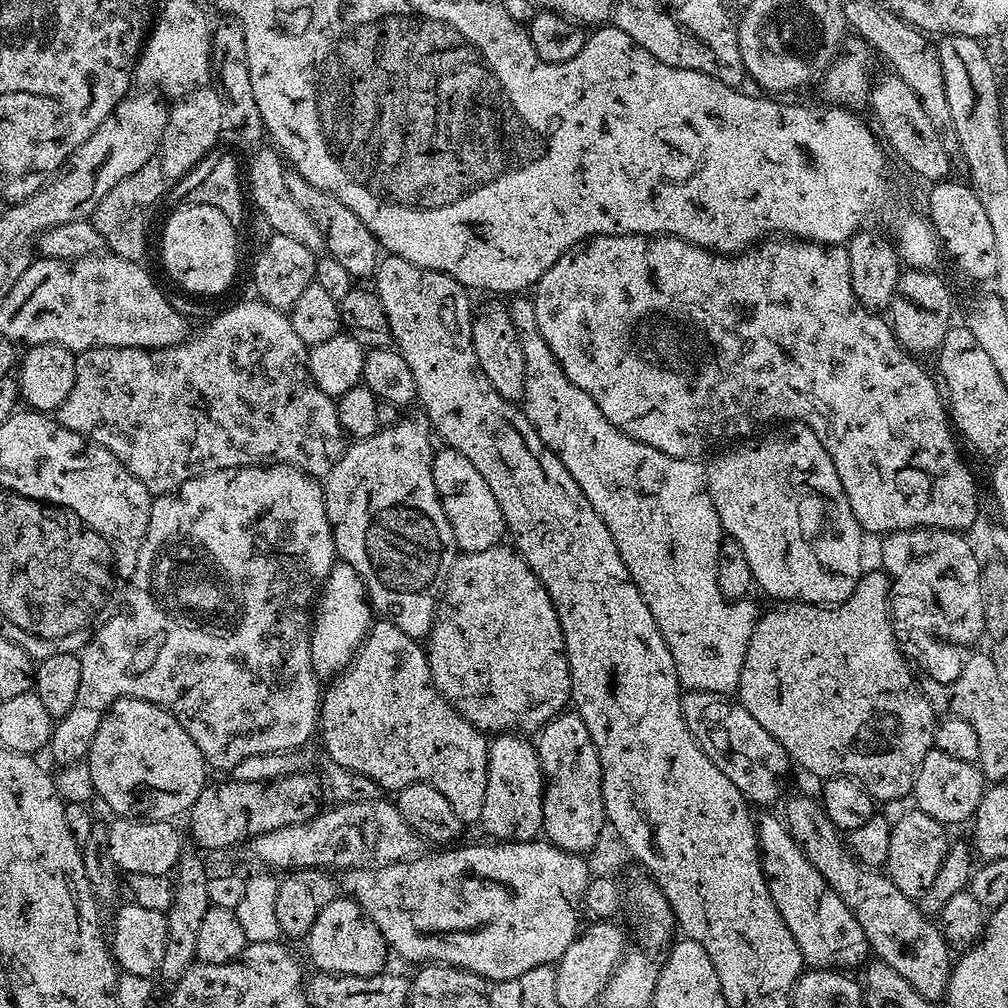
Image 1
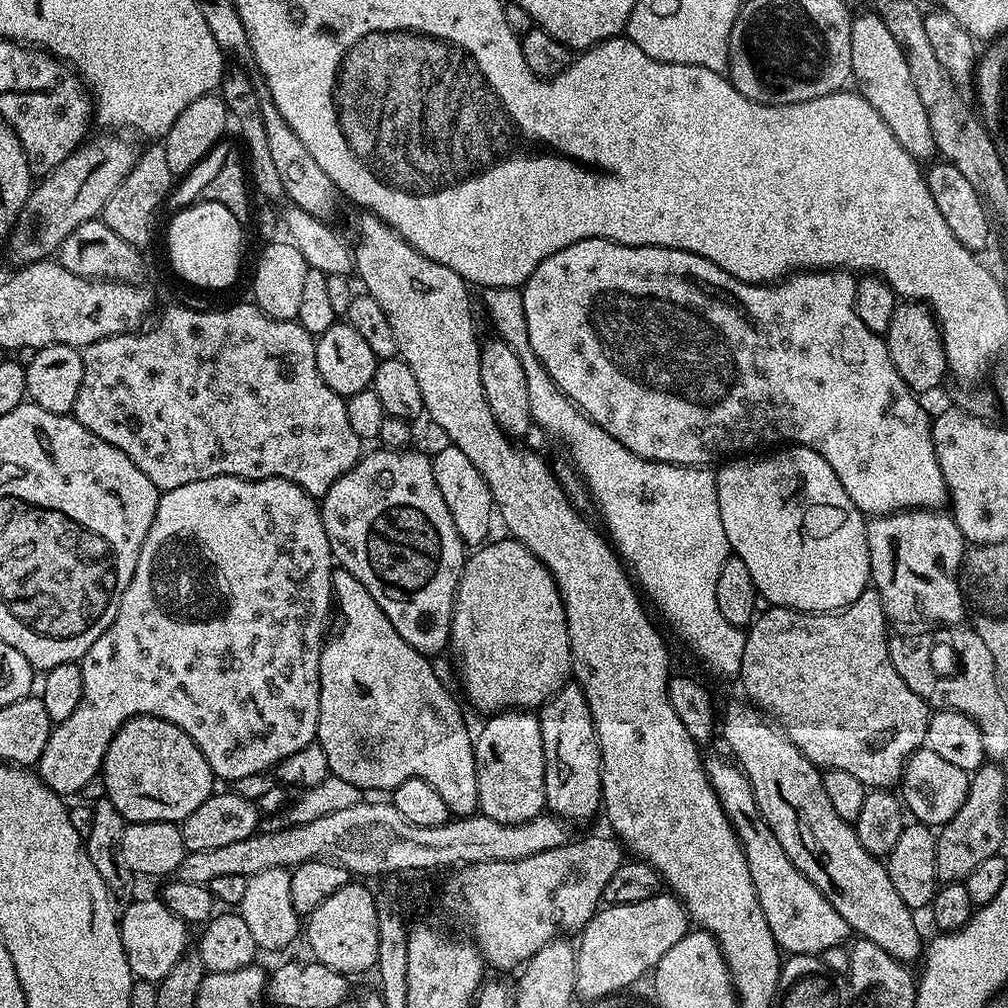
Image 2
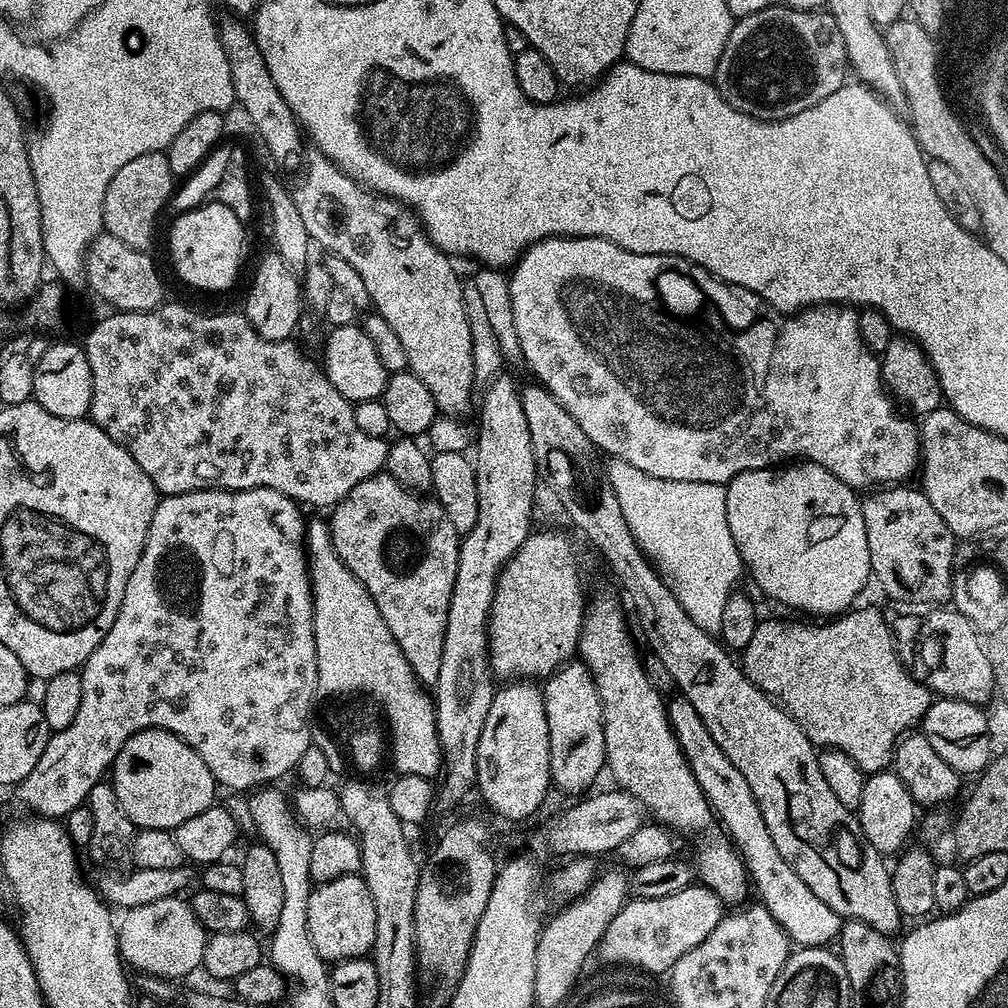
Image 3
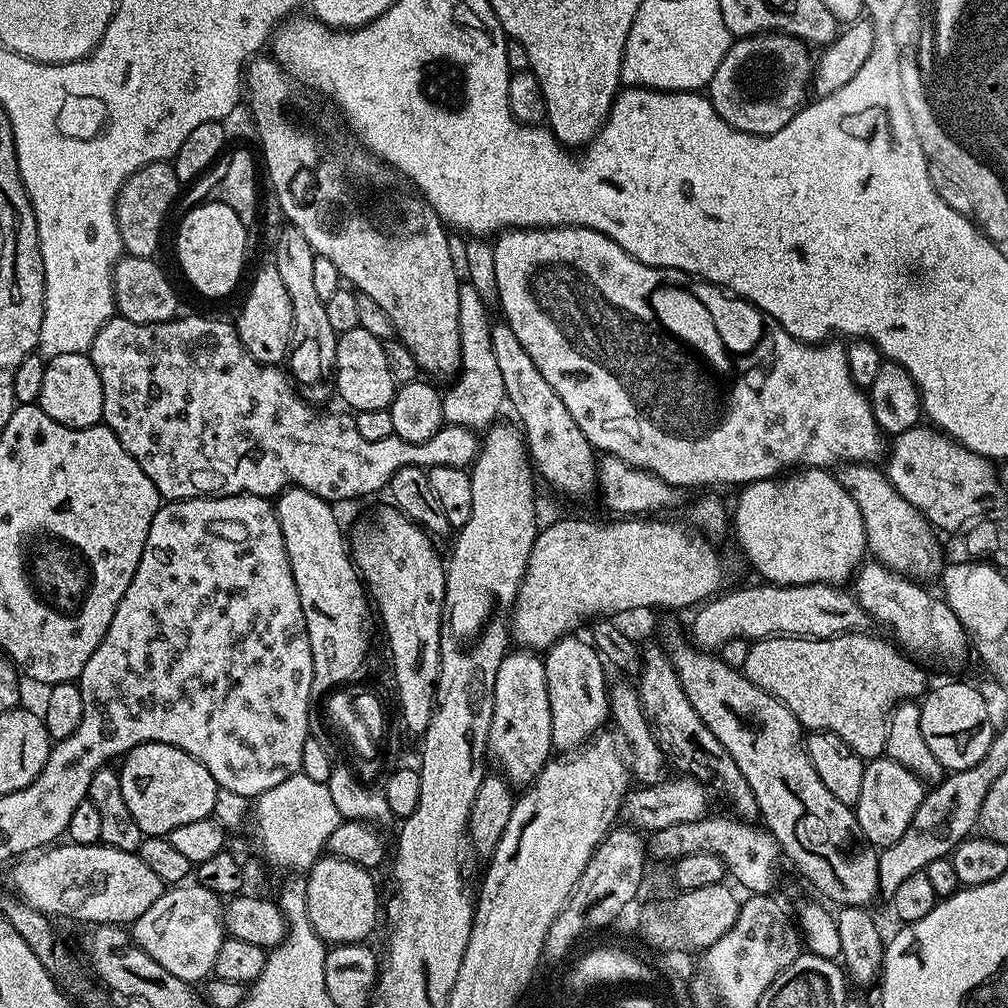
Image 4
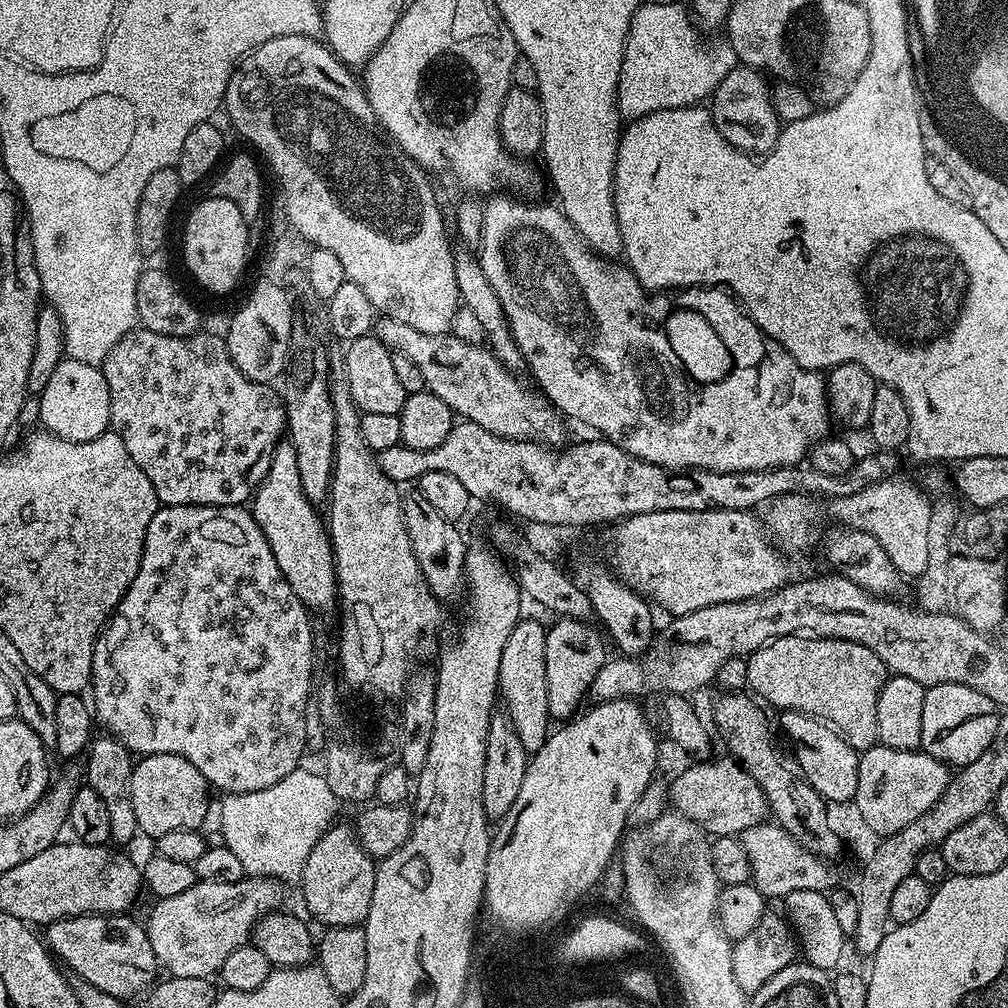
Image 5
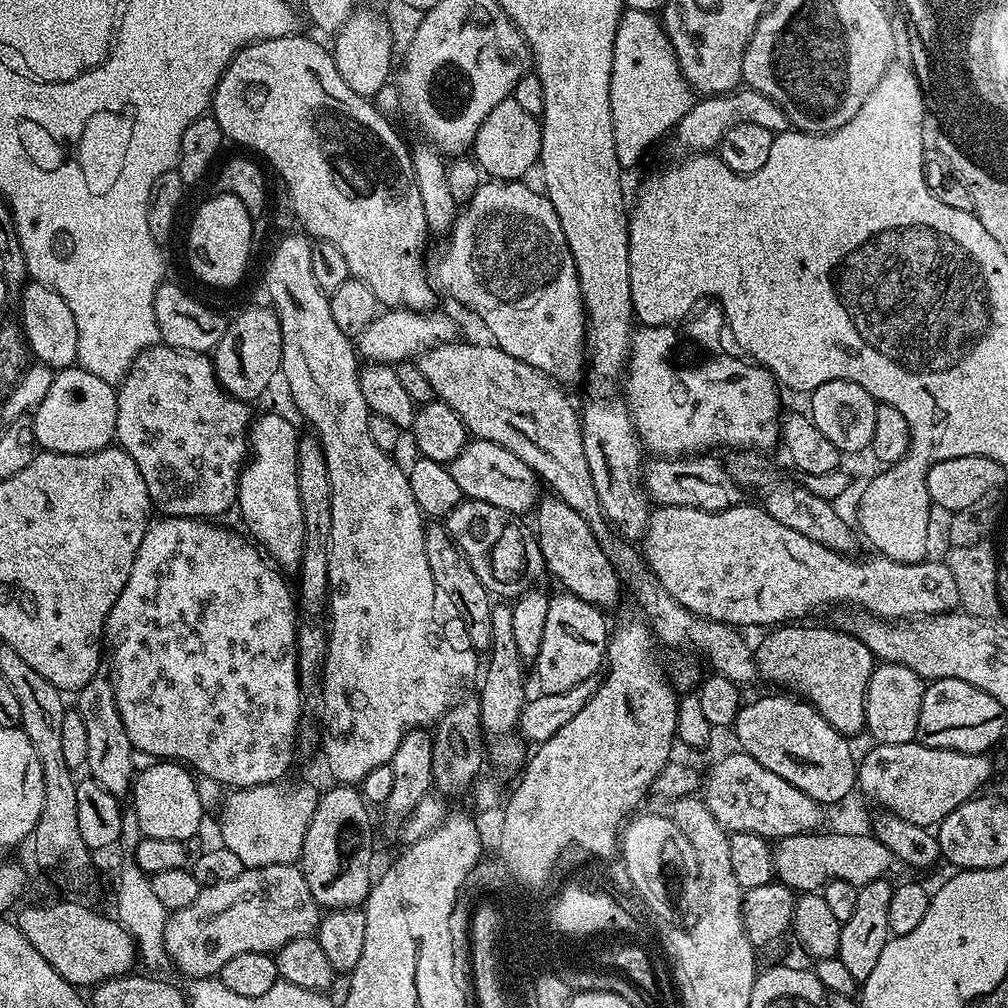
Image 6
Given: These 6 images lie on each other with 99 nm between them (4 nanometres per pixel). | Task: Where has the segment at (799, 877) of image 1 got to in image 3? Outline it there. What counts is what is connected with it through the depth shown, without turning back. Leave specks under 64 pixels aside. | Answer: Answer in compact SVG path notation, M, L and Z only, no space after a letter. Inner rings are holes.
M679 694L673 696L673 700L669 699L666 704L672 732L676 735L678 746L684 751L684 757L690 766L690 774L694 774L698 786L702 786L702 794L706 794L708 805L718 817L719 823L720 820L724 823L725 829L723 828L723 831L736 851L740 853L741 859L744 861L744 868L754 885L755 895L756 892L760 895L757 896L759 903L764 904L766 910L770 910L774 922L778 922L778 926L782 926L782 930L786 930L788 939L793 945L801 948L822 948L831 945L839 937L842 918L837 912L830 910L830 906L826 906L826 902L822 902L822 898L818 898L818 894L814 894L814 890L810 890L810 886L806 886L806 882L802 882L802 878L798 878L798 874L792 869L792 864L786 862L786 858L782 858L782 854L778 854L778 846L774 846L774 838L770 838L770 830L766 830L766 822L762 819L762 810L758 810L754 790L750 790L746 778L742 778L742 770L738 770L738 766L734 766L734 762L730 762L730 758L726 758L726 754L722 754L722 746L718 746L718 742L714 742L714 734L710 734L710 730L706 730L706 722L702 722L702 718L698 718L698 710L694 710L694 706L690 706L688 699Z

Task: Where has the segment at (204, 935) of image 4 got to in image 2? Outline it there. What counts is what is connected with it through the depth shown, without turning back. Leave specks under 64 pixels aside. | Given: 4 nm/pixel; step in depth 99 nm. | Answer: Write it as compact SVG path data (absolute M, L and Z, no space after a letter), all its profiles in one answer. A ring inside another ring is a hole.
M163 899L136 900L119 917L120 937L130 962L130 970L137 980L158 982L170 974L184 956L188 944L189 925L185 924L178 914L165 906ZM188 944L188 945L187 945Z

